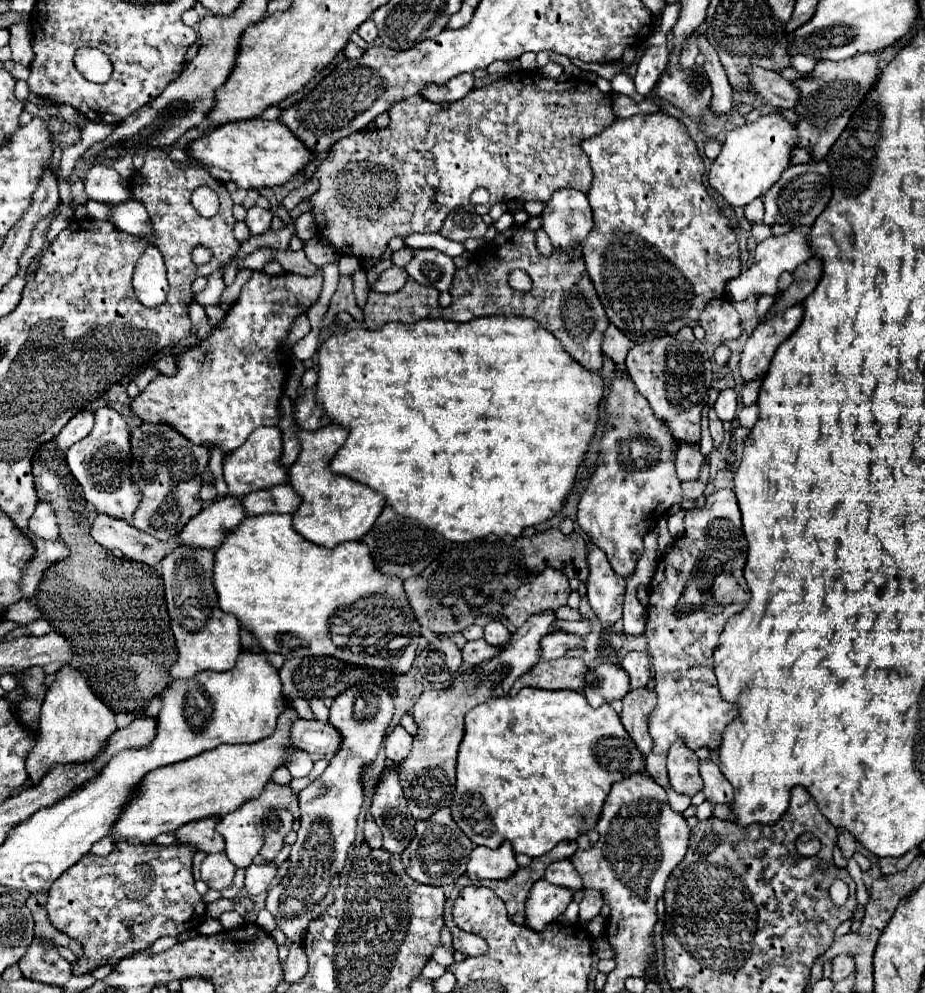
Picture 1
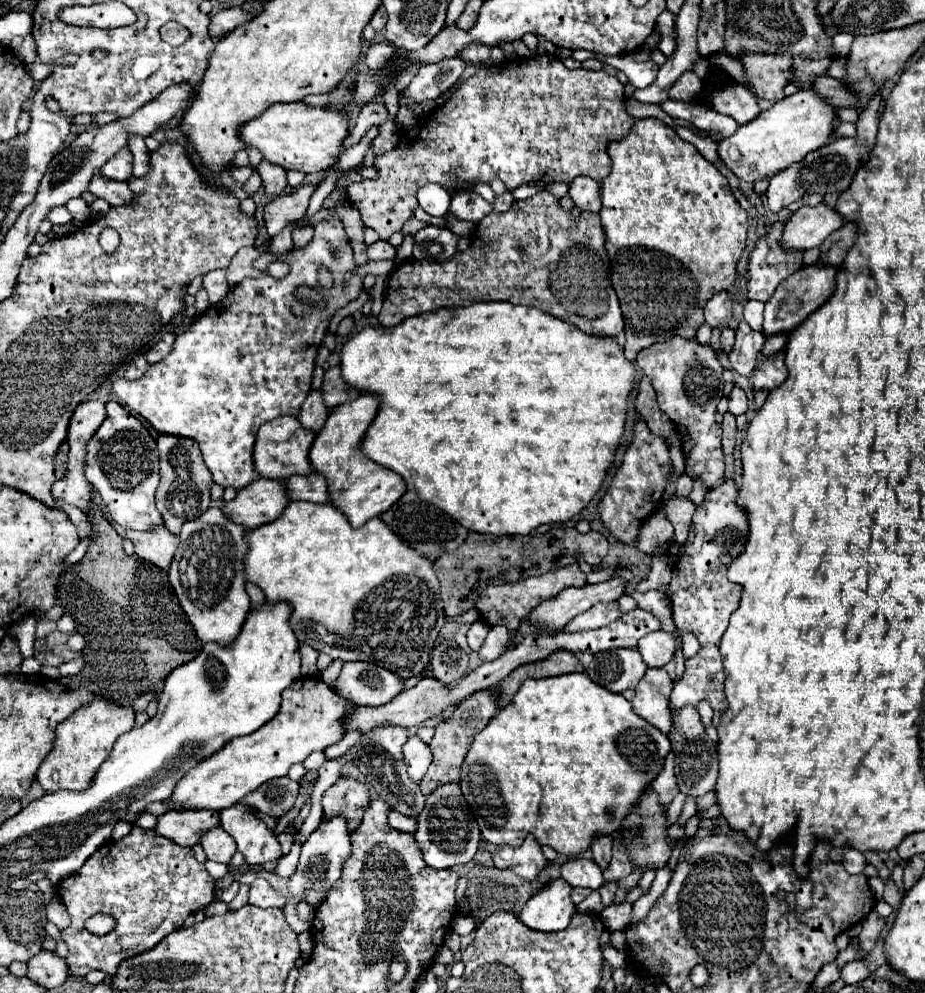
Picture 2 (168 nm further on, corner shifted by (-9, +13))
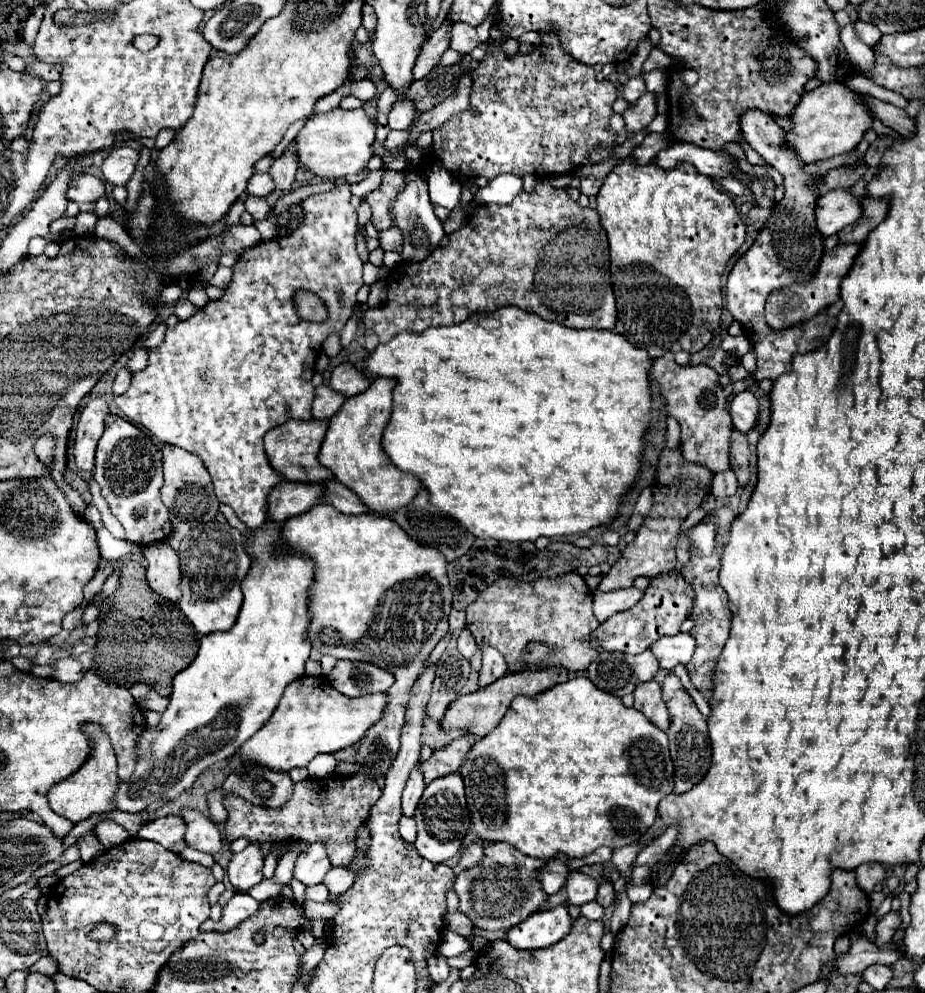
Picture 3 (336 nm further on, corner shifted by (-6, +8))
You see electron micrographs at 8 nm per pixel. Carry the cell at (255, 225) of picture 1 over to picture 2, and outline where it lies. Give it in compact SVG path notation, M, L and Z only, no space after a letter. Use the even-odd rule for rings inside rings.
M262 160L258 166L256 166L256 172L260 174L262 182L264 182L264 188L266 192L274 192L274 190L280 190L278 184L288 184L286 180L286 170L278 164L272 164L268 160Z

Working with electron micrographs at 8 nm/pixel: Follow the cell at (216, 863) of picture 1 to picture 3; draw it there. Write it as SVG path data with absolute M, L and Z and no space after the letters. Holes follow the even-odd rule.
M189 809L183 811L183 819L187 823L185 841L189 847L203 851L203 853L209 853L209 855L217 855L223 851L221 833L211 819L207 819L199 811L189 811Z

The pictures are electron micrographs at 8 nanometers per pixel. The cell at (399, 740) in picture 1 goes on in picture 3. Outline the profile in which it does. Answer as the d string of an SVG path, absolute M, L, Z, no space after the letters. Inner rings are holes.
M421 761L413 767L411 775L409 775L409 781L405 785L405 791L403 791L403 815L413 815L421 795L423 795L423 789L425 789L425 783L423 783L423 773L421 773Z

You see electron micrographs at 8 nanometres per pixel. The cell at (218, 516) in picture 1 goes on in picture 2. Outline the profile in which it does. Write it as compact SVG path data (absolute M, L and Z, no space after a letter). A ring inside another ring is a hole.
M260 478L246 488L238 490L232 502L224 502L222 510L230 520L242 524L246 530L254 530L266 522L274 522L290 504L284 480Z

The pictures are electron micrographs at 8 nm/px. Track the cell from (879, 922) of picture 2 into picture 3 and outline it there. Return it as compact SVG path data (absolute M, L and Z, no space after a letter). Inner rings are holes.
M889 911L889 913L877 923L877 927L875 927L875 939L873 939L873 945L877 945L877 947L887 945L887 943L891 941L891 937L893 937L895 929L897 929L899 925L901 925L899 913Z

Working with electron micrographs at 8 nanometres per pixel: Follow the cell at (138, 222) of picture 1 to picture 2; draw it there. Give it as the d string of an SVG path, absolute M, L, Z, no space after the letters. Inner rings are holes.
M94 174L94 178L90 180L88 190L90 190L90 194L94 198L106 200L110 206L124 206L126 202L130 202L128 182L110 180L110 178L102 176L102 174Z

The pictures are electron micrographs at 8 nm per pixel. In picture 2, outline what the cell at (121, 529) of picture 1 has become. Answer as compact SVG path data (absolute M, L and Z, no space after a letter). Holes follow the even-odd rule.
M158 528L152 532L136 532L136 530L124 530L124 536L134 542L136 554L140 560L150 562L158 566L160 570L168 570L170 562L176 554L180 538L170 534L166 528Z

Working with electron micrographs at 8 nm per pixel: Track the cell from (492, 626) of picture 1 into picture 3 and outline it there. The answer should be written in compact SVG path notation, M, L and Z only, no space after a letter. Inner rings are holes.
M493 647L483 649L483 667L479 671L479 687L491 685L505 673L507 673L507 663L505 663L503 655Z

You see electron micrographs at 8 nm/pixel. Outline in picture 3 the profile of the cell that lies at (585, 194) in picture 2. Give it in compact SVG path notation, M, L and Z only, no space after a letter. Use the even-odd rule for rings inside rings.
M583 179L579 191L583 195L587 195L587 197L595 197L599 193L599 189L601 189L599 185L603 185L603 181L599 181L599 179Z

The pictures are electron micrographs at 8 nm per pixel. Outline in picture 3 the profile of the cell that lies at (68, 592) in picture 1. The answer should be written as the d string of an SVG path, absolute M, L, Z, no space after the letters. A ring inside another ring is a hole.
M101 559L99 567L113 567L113 571L119 573L119 587L113 595L97 593L91 599L91 603L101 607L99 633L93 647L93 669L107 683L127 689L131 689L135 683L149 683L159 695L169 697L171 679L197 657L201 635L195 631L195 627L191 627L189 619L175 603L167 603L161 595L151 591L145 579L145 569L139 563L113 563Z

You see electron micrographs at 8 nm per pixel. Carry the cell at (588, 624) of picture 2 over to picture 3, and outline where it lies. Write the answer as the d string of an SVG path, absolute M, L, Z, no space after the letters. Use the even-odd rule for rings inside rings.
M635 587L621 589L621 591L611 591L611 593L595 591L593 593L593 613L599 619L599 623L603 623L611 615L631 609L641 597L643 597L643 593L637 591Z

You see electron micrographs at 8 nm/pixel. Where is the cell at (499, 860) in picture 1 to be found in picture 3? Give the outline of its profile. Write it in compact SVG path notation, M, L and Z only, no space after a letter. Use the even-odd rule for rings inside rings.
M555 855L555 859L545 861L543 871L539 871L539 883L547 895L557 893L565 885L565 877L569 873L569 869L565 867L565 861L567 861L565 855L561 855L561 861L559 861L559 855Z

